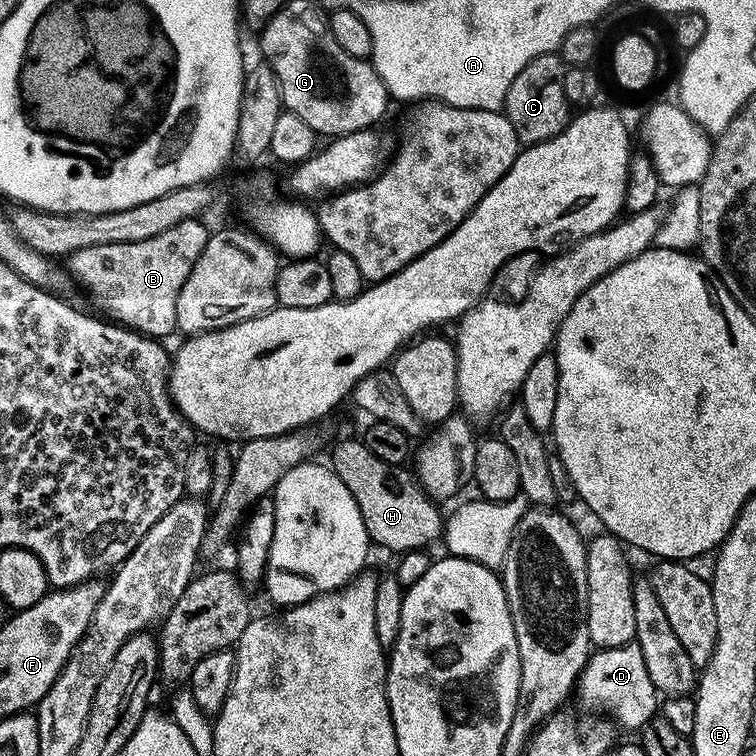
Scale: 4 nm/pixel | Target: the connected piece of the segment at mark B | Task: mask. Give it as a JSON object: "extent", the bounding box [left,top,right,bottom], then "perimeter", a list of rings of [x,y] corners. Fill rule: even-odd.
{"extent":[67,219,210,338],"perimeter":[[[199,219],[184,220],[178,226],[166,228],[155,235],[146,237],[138,242],[129,244],[95,244],[84,248],[81,252],[74,252],[67,257],[67,271],[88,291],[88,296],[109,316],[109,321],[117,320],[117,325],[139,333],[149,338],[161,338],[177,331],[176,299],[182,282],[190,274],[190,270],[201,248],[206,246],[210,232],[200,225]]]}

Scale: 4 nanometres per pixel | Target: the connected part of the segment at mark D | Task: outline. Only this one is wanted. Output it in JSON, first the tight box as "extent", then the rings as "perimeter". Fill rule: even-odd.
{"extent":[578,642,658,729],"perimeter":[[[633,642],[617,648],[601,648],[588,657],[588,664],[580,672],[578,696],[592,712],[613,716],[624,728],[643,729],[658,712],[658,691],[647,674],[646,660],[638,644]]]}

